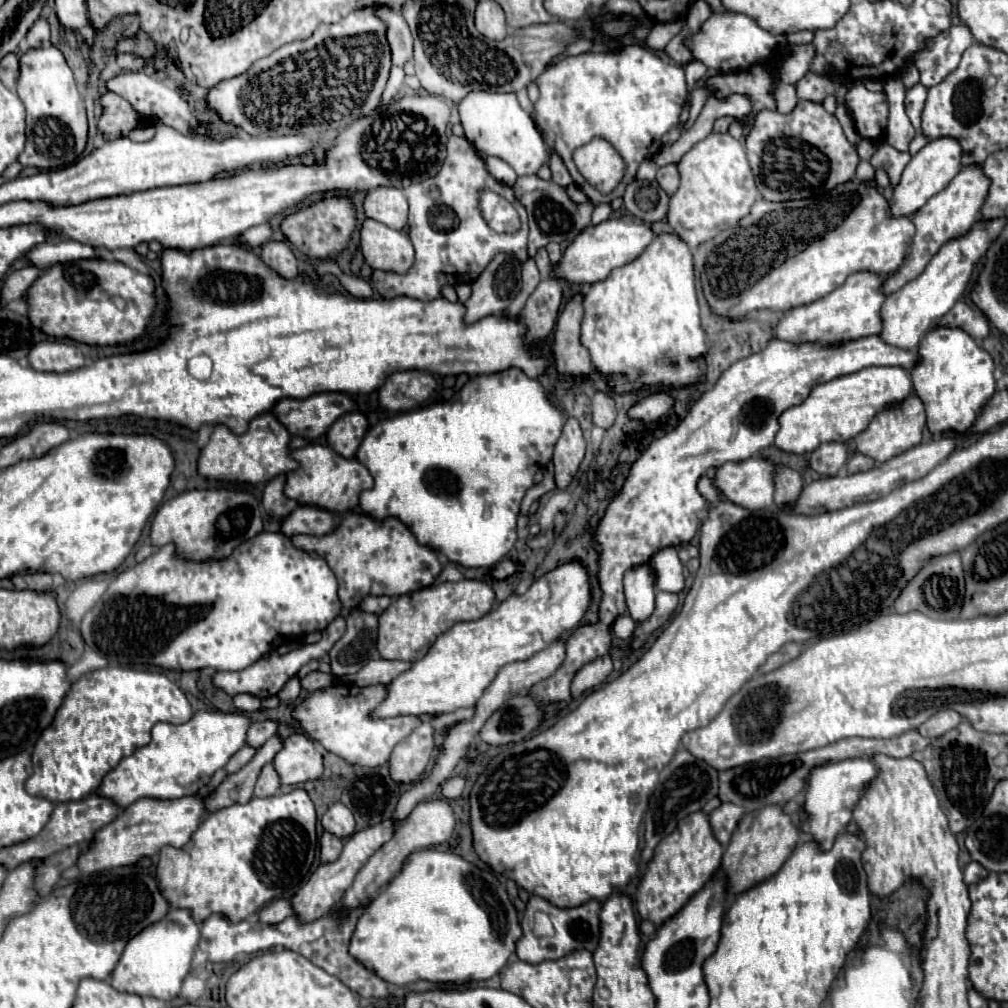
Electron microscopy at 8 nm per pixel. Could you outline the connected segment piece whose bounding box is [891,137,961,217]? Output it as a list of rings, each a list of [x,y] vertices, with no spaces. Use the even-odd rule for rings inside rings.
[[[939,137],[929,141],[917,155],[911,157],[907,163],[899,185],[893,191],[891,199],[891,213],[895,217],[899,215],[913,215],[917,209],[921,209],[933,195],[943,191],[949,181],[961,171],[961,145],[955,137]]]

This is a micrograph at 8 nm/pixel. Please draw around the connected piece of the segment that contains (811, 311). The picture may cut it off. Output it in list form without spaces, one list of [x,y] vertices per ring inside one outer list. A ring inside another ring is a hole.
[[[853,273],[845,279],[845,285],[837,287],[833,293],[809,303],[791,309],[775,327],[775,337],[783,341],[819,341],[819,343],[837,343],[845,339],[859,339],[867,335],[879,335],[883,329],[881,323],[881,305],[887,295],[883,293],[883,275],[879,273]]]

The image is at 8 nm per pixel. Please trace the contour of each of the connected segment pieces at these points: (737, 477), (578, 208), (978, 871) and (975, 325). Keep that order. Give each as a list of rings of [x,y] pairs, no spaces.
[[[763,457],[725,463],[717,469],[713,485],[735,505],[745,509],[769,509],[775,493],[775,469],[777,463]]]
[[[537,175],[517,177],[517,181],[513,183],[513,191],[515,191],[515,197],[527,209],[527,215],[529,215],[529,255],[531,257],[535,257],[537,249],[545,247],[549,241],[569,243],[587,225],[591,225],[591,213],[593,213],[595,205],[591,201],[587,201],[587,203],[571,201],[565,187],[557,185],[553,179],[543,181]]]
[[[971,861],[967,867],[965,867],[965,883],[971,885],[971,883],[977,883],[981,879],[985,879],[989,873],[983,865],[979,865],[977,861]]]
[[[957,301],[953,305],[953,309],[937,323],[937,327],[963,329],[965,333],[969,333],[977,341],[989,335],[989,323],[987,323],[985,315],[979,309],[963,303],[963,301]]]

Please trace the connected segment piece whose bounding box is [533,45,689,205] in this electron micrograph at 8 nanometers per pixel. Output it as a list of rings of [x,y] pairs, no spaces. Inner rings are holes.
[[[629,45],[621,53],[581,53],[577,57],[567,57],[559,61],[553,67],[547,67],[539,77],[537,77],[537,87],[539,87],[539,99],[533,105],[537,125],[545,137],[545,143],[549,147],[549,153],[557,153],[563,157],[571,177],[579,185],[579,189],[595,203],[609,203],[615,197],[621,197],[627,183],[635,179],[637,167],[643,159],[651,155],[651,147],[661,147],[661,137],[679,121],[681,109],[687,103],[689,91],[687,91],[687,81],[685,81],[685,71],[681,65],[665,63],[657,55],[653,55],[649,49],[641,45]],[[593,137],[601,137],[609,141],[617,153],[621,153],[623,161],[627,163],[627,177],[609,193],[603,195],[595,187],[591,187],[585,177],[577,171],[573,163],[573,151],[589,143]]]

